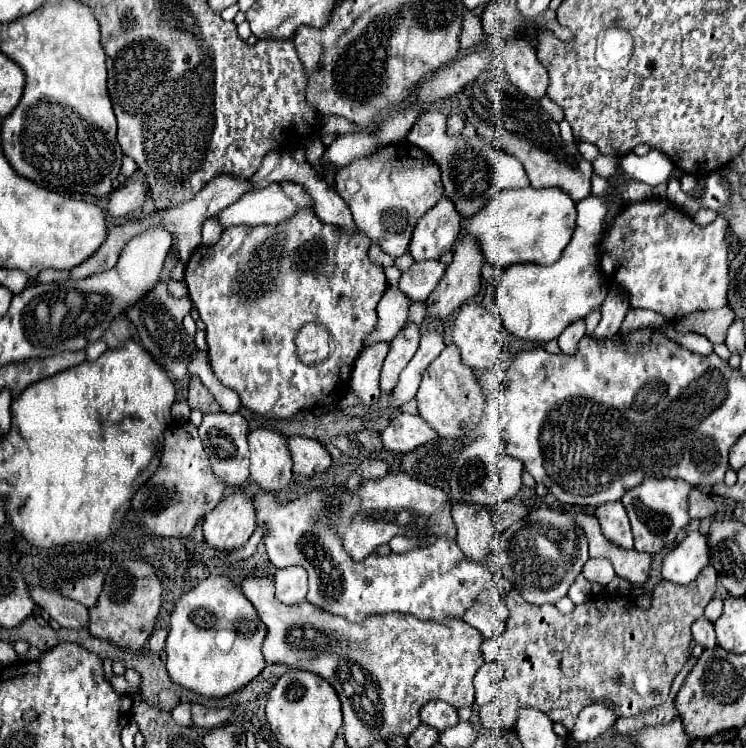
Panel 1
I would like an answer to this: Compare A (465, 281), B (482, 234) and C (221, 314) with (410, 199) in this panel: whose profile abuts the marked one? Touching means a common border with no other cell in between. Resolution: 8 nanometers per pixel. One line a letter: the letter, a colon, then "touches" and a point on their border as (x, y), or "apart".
A: apart
B: apart
C: touches (366, 235)

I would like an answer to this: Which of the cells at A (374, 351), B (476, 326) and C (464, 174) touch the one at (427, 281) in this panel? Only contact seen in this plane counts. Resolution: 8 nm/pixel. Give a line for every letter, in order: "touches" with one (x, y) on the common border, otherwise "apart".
A: apart
B: apart
C: apart

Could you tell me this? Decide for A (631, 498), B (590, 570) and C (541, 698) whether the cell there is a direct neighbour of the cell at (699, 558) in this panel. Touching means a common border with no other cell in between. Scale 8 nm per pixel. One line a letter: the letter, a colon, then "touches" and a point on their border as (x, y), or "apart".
A: touches (673, 546)
B: apart
C: touches (690, 582)

